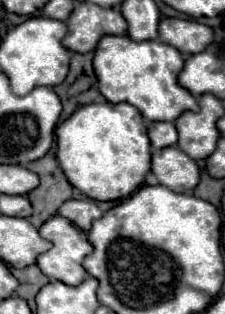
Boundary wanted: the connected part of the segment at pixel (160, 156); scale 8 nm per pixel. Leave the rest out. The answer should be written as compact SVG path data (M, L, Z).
M177 145L155 151L151 171L161 185L173 189L175 193L191 193L199 183L197 163Z

